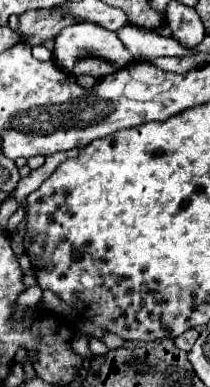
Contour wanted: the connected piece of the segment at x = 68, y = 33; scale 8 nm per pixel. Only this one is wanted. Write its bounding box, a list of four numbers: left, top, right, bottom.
[53,25,133,71]

